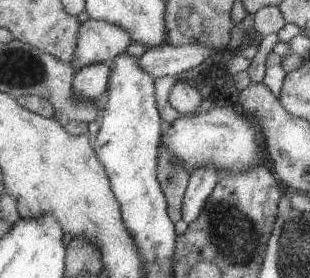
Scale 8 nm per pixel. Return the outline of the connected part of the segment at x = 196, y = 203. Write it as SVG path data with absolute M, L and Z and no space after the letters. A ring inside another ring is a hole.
M216 166L196 168L192 171L183 201L183 219L188 225L200 217L219 179L219 169Z

